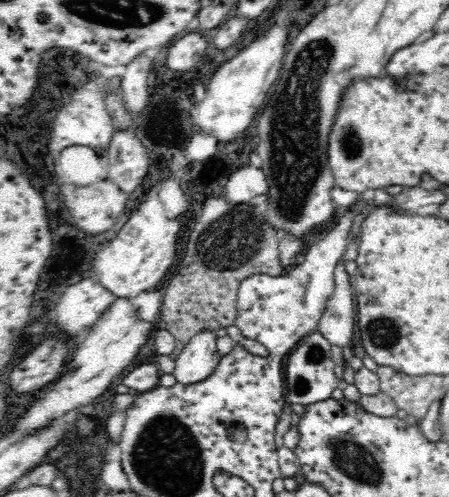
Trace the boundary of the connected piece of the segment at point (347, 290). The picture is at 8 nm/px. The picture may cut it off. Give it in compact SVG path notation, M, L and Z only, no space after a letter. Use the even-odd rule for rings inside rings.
M341 257L334 266L334 296L328 300L317 329L330 344L340 347L351 345L356 318L355 292L345 264L346 261Z

